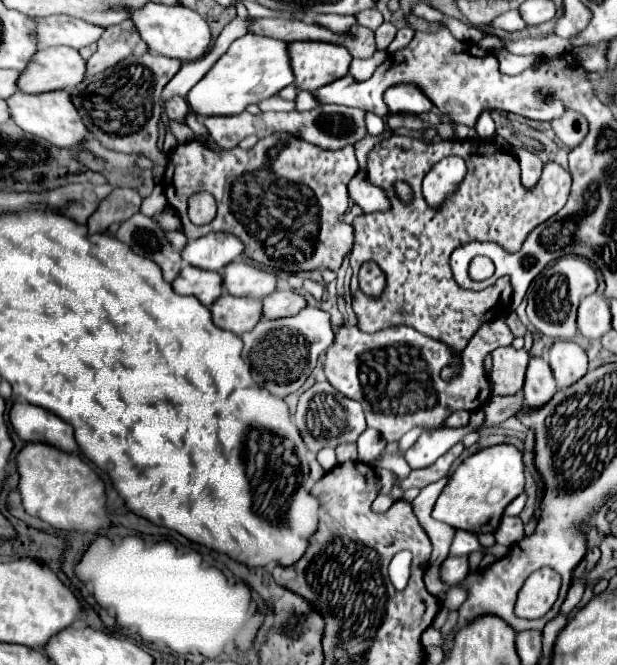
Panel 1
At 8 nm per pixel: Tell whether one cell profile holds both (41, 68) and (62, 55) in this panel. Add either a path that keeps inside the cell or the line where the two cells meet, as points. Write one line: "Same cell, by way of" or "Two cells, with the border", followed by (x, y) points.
Same cell, by way of (42, 69)

